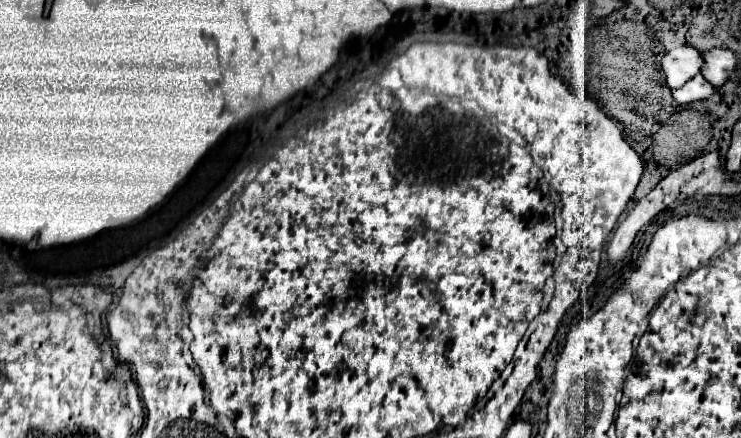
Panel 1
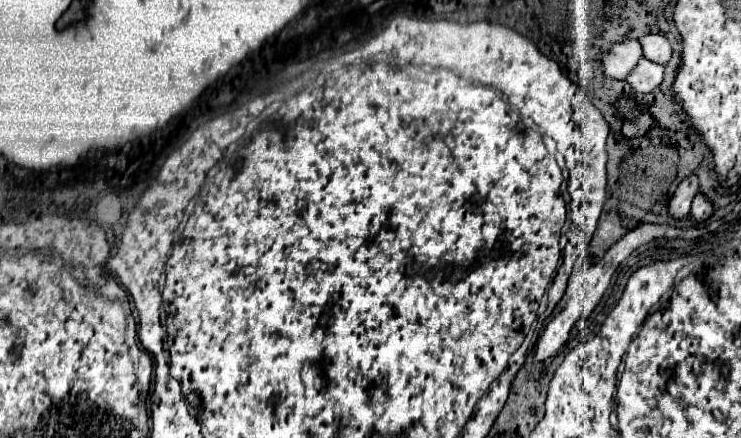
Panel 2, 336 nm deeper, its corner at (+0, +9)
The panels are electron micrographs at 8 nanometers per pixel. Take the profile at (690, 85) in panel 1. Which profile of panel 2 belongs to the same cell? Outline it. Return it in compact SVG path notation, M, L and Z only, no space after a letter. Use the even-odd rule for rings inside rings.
M641 59L641 61L637 61L635 69L623 81L635 93L651 93L653 89L659 87L661 79L663 79L663 65Z

